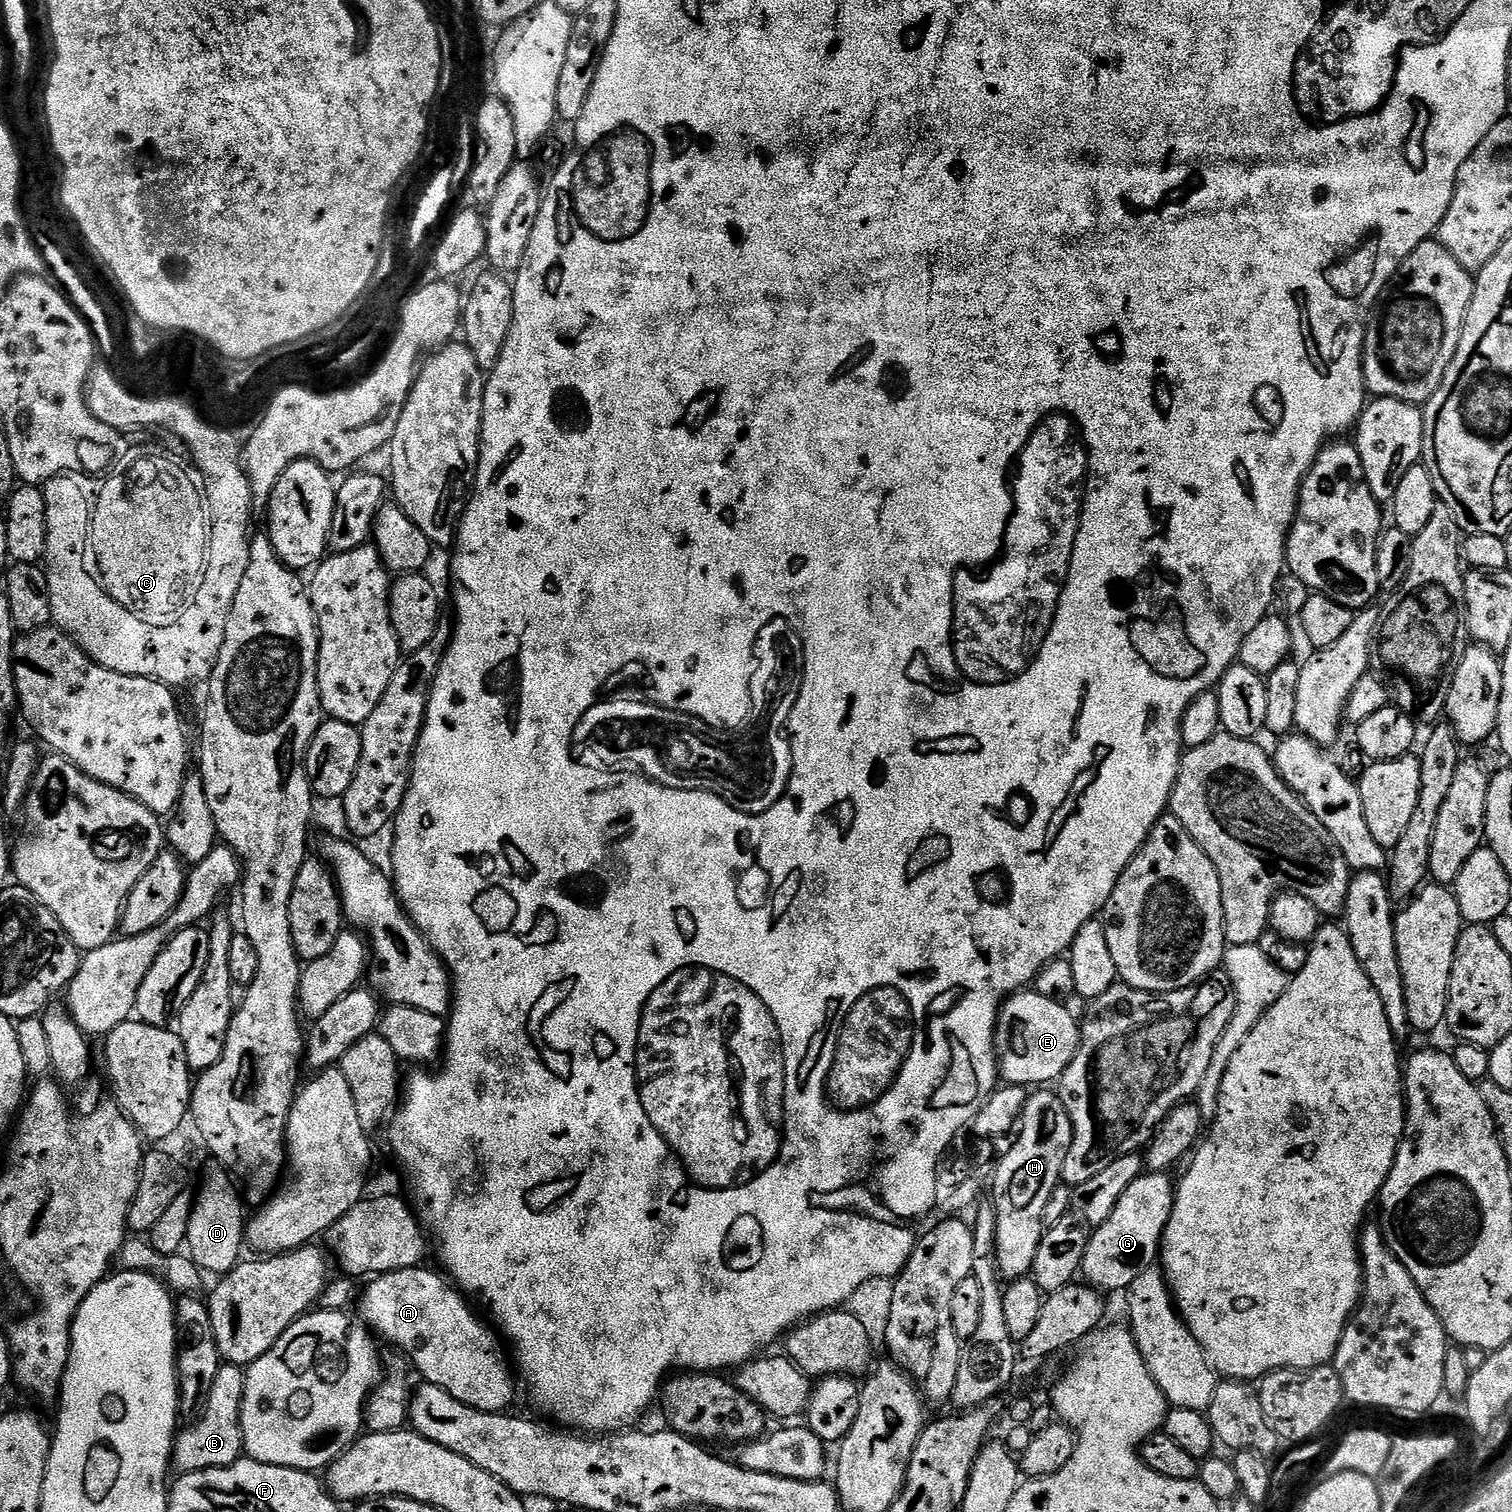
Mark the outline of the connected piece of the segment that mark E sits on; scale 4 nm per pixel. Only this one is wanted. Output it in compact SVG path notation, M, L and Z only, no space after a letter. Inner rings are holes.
M1034 990L1013 992L1001 1004L996 1017L996 1058L999 1075L1007 1083L1048 1086L1051 1085L1048 1084L1051 1080L1052 1083L1059 1081L1060 1075L1064 1073L1066 1066L1070 1066L1080 1045L1080 1025L1077 1017L1072 1017L1064 1008L1067 1007L1061 1001L1042 998L1042 994L1038 994Z

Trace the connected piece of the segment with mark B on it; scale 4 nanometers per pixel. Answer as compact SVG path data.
M221 1363L218 1378L214 1378L214 1390L210 1390L210 1398L204 1407L204 1414L199 1420L189 1423L188 1429L181 1431L172 1445L171 1463L177 1473L201 1472L207 1468L225 1468L241 1459L244 1452L244 1439L242 1438L242 1422L240 1421L240 1407L244 1397L245 1369L238 1364Z

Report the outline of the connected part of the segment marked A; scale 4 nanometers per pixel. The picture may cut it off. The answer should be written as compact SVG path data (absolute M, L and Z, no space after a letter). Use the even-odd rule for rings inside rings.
M424 1267L381 1272L379 1276L369 1279L365 1283L368 1285L365 1288L363 1285L358 1296L359 1319L367 1324L381 1341L384 1339L386 1343L396 1347L393 1349L403 1353L410 1361L411 1367L415 1371L416 1368L420 1371L419 1379L423 1383L433 1384L446 1390L446 1394L458 1398L458 1402L476 1408L480 1412L500 1414L511 1409L508 1407L516 1400L518 1380L514 1375L509 1353L508 1356L504 1353L505 1345L501 1337L487 1323L484 1325L476 1317L475 1310L468 1305L471 1303L465 1299L451 1279L445 1278L439 1271L438 1273L431 1272L430 1269Z

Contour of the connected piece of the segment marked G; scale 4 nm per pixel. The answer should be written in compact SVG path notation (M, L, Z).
M1145 1171L1130 1186L1122 1198L1118 1198L1118 1206L1114 1206L1114 1214L1106 1218L1106 1222L1095 1225L1089 1235L1086 1254L1082 1254L1080 1276L1091 1287L1101 1293L1123 1293L1142 1274L1142 1270L1153 1267L1160 1254L1160 1240L1164 1237L1166 1222L1170 1222L1172 1207L1176 1201L1176 1184L1168 1172Z

